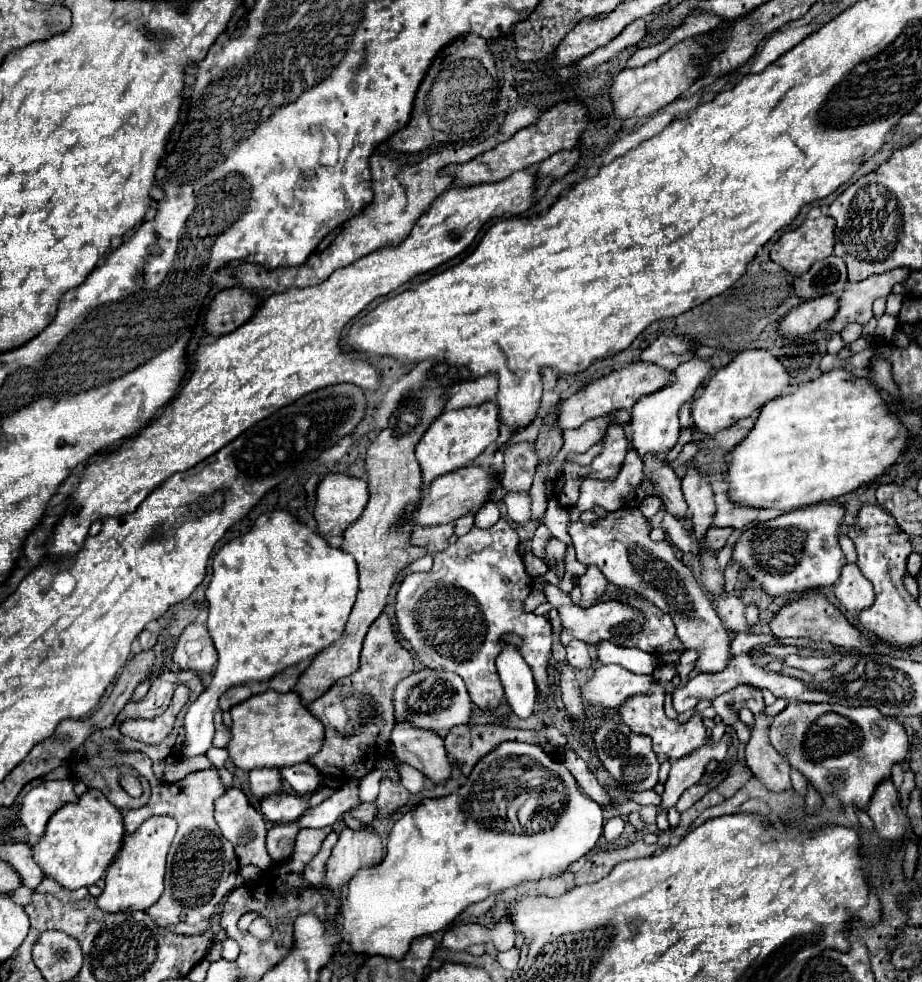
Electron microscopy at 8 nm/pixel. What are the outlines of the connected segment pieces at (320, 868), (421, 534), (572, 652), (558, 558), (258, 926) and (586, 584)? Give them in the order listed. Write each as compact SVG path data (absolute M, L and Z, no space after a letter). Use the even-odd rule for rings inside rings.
M332 832L332 834L324 840L324 844L322 844L320 852L314 856L314 860L306 866L306 872L302 874L302 880L304 880L306 884L310 884L310 886L320 886L320 884L322 884L322 880L324 880L324 870L326 870L326 862L328 862L328 858L330 858L330 852L332 852L336 840L338 840L338 834Z
M440 524L440 526L414 526L410 544L422 546L428 554L444 552L448 546L448 538L454 532L454 524Z
M578 640L570 642L566 646L566 652L568 652L568 660L574 668L588 670L592 666L592 658L590 658L590 654L586 654L586 646L582 642L578 642Z
M552 538L550 542L548 542L548 548L546 548L546 554L548 554L548 558L550 560L554 560L554 572L562 578L564 576L564 552L566 552L566 544L564 542L560 542L560 540L556 540L556 538Z
M258 916L249 926L249 933L260 940L267 940L272 935L272 928L266 918Z
M588 566L586 574L580 576L580 590L582 590L582 600L580 606L592 606L598 596L606 590L608 580L604 578L604 574L596 568L596 566Z

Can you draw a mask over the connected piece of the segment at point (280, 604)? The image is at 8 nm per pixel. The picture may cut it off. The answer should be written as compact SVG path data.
M284 510L260 514L248 534L222 546L222 550L214 556L212 568L212 580L206 590L210 608L208 632L220 658L212 684L188 706L184 720L186 740L182 748L182 754L186 758L206 754L206 750L212 746L216 731L214 712L218 710L218 698L230 686L272 678L280 670L306 658L314 658L318 652L328 648L328 644L336 642L342 636L348 614L358 594L356 560L340 548L332 548L316 530L300 524L290 512Z

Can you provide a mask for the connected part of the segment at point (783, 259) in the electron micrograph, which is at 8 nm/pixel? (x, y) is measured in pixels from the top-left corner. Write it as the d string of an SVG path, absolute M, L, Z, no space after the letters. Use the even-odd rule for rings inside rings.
M812 208L804 224L792 232L782 234L774 244L770 258L794 276L808 272L808 268L822 258L828 258L834 250L834 220L822 214L820 208Z

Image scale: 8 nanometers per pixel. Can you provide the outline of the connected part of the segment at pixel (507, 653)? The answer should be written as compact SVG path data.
M504 646L496 656L496 668L504 686L506 700L518 718L528 718L536 704L536 682L530 666L514 646Z

